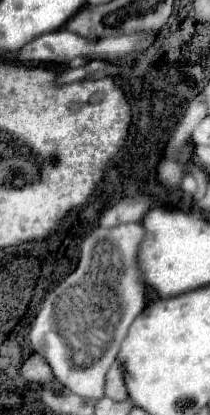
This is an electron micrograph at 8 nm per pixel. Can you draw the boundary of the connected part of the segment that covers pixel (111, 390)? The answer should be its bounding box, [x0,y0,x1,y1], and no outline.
[105,362,129,398]

